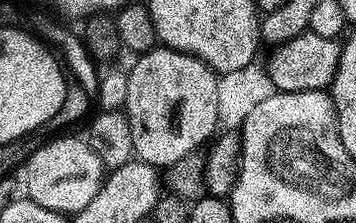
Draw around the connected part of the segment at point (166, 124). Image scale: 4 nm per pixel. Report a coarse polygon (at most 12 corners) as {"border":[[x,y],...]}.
{"border":[[155,46],[127,78],[133,155],[163,170],[217,131],[217,73]]}

